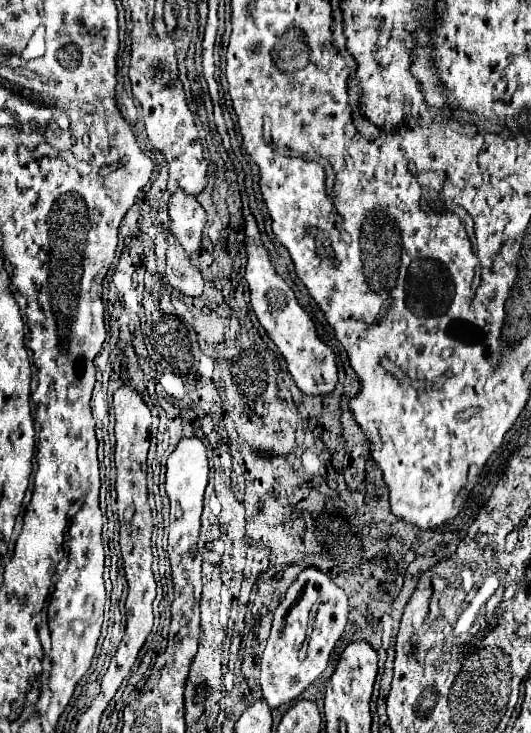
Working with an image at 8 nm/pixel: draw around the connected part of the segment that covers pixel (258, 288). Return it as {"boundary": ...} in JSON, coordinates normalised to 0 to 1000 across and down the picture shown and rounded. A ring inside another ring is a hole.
{"boundary":[[[460,285],[460,318],[463,318],[463,340],[467,340],[467,362],[463,362],[463,381],[471,389],[471,411],[475,422],[490,438],[490,443],[501,449],[508,462],[520,468],[527,482],[535,484],[542,495],[542,506],[550,509],[554,523],[565,533],[576,539],[621,539],[637,520],[637,501],[633,501],[633,484],[625,476],[599,460],[595,443],[588,432],[565,419],[557,402],[542,392],[542,386],[520,372],[512,351],[505,340],[493,334],[490,315],[482,307],[478,293],[471,285]]]}

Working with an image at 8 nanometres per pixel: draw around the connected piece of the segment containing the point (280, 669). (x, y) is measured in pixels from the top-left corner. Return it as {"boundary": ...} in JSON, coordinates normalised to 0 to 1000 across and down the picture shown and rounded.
{"boundary":[[[573,776],[542,801],[539,814],[516,836],[508,869],[493,891],[490,937],[512,967],[554,956],[588,929],[595,929],[621,899],[655,847],[655,814],[610,779]]]}

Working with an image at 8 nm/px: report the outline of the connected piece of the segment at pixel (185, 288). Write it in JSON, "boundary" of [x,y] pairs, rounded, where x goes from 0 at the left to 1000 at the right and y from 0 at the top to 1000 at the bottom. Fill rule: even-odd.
{"boundary":[[[316,321],[316,362],[313,362],[313,381],[316,386],[347,402],[373,405],[384,394],[384,381],[377,370],[358,359],[358,351],[339,340],[339,332]]]}

